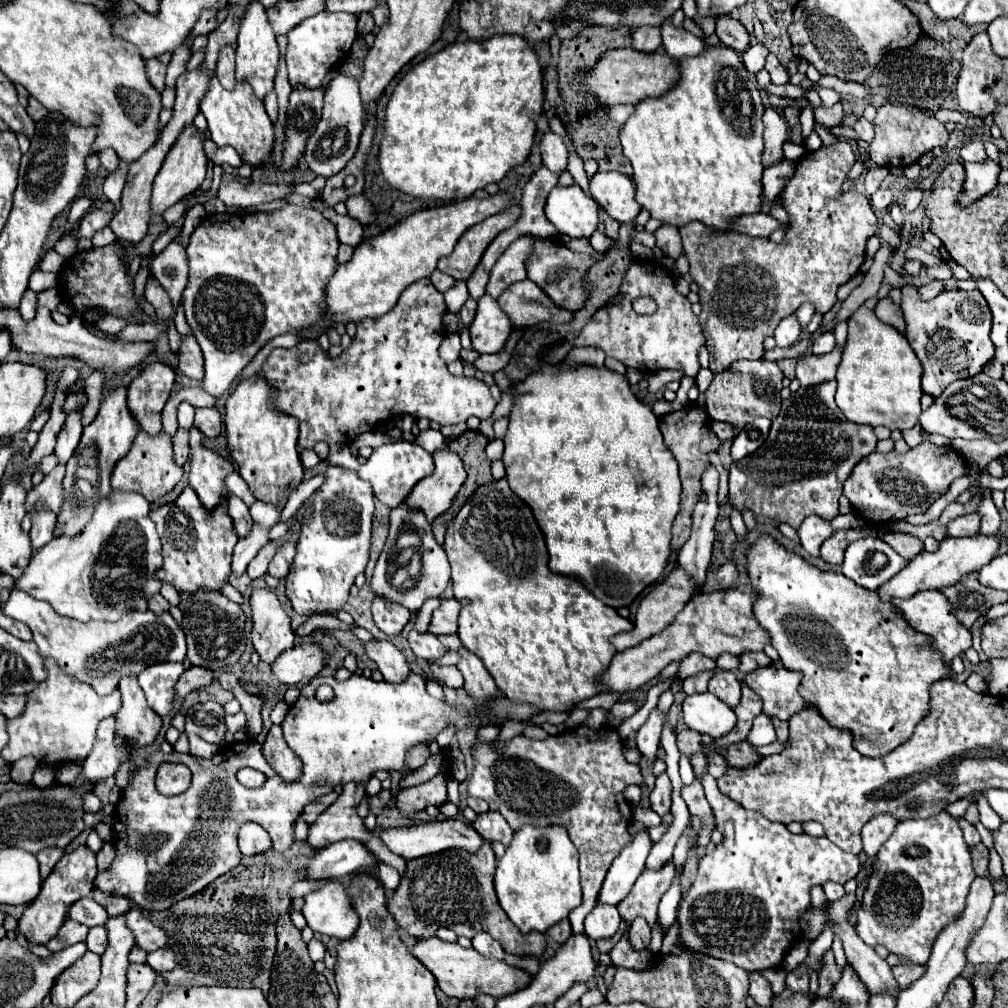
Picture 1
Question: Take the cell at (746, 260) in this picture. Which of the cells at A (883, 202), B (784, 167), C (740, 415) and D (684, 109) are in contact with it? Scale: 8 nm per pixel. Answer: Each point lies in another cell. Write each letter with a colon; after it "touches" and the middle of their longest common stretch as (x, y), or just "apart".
A: touches (872, 205)
B: touches (790, 179)
C: touches (736, 361)
D: touches (706, 226)

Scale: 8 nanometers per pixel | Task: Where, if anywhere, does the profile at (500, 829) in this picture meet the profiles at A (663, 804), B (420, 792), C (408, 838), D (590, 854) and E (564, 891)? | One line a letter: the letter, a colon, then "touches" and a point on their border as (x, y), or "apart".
A: apart
B: apart
C: touches (477, 832)
D: touches (503, 817)
E: touches (511, 840)

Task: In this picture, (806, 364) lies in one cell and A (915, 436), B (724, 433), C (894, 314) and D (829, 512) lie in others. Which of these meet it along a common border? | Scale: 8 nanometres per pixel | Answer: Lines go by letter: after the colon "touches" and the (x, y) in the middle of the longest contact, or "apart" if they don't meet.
A: apart
B: apart
C: apart
D: touches (817, 383)

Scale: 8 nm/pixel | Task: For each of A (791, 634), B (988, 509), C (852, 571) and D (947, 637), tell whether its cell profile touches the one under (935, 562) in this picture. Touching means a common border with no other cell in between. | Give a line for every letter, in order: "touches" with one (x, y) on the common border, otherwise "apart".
A: touches (880, 599)
B: touches (988, 536)
C: touches (893, 576)
D: touches (915, 594)

